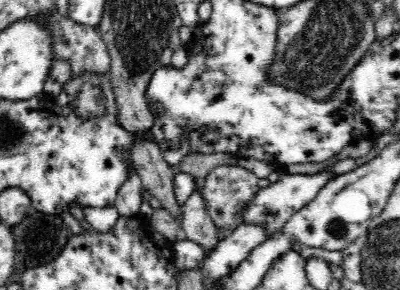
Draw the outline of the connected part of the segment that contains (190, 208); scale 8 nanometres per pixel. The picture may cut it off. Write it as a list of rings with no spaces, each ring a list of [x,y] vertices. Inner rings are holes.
[[[196,178],[194,181],[196,181],[196,190],[182,204],[183,219],[180,225],[184,238],[200,244],[205,254],[210,254],[214,248],[218,248],[217,244],[223,238],[206,209],[206,201],[201,192],[203,182],[197,181]]]

